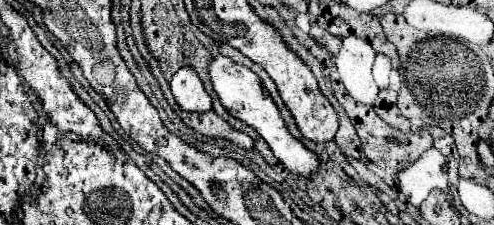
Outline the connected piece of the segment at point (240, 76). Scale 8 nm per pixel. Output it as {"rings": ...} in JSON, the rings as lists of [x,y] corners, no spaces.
{"rings":[[[216,53],[216,55],[210,57],[208,75],[210,75],[212,87],[214,87],[220,103],[222,103],[222,107],[232,117],[236,117],[238,121],[242,121],[248,127],[256,129],[258,135],[270,145],[274,155],[280,159],[280,163],[288,171],[300,173],[300,175],[310,175],[310,171],[314,171],[314,167],[318,167],[318,157],[312,151],[308,151],[298,139],[294,139],[288,133],[288,129],[286,129],[286,125],[284,125],[284,121],[282,121],[282,117],[280,117],[270,93],[262,87],[260,79],[258,79],[258,75],[254,71],[250,71],[248,67],[232,61],[230,57],[224,57],[224,55]]]}

